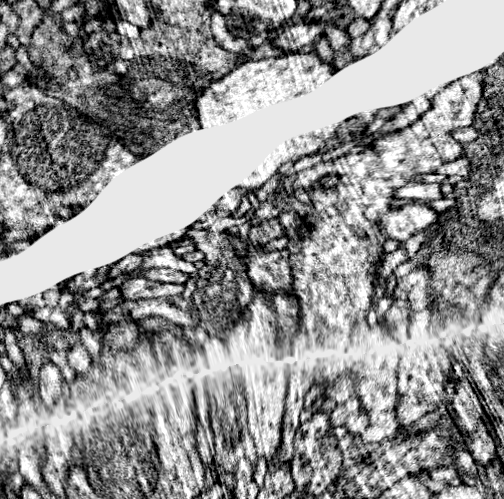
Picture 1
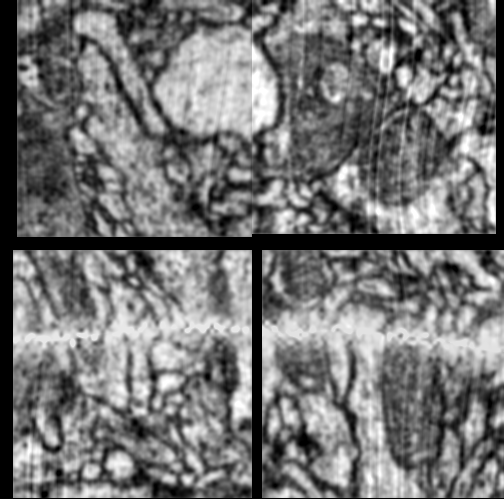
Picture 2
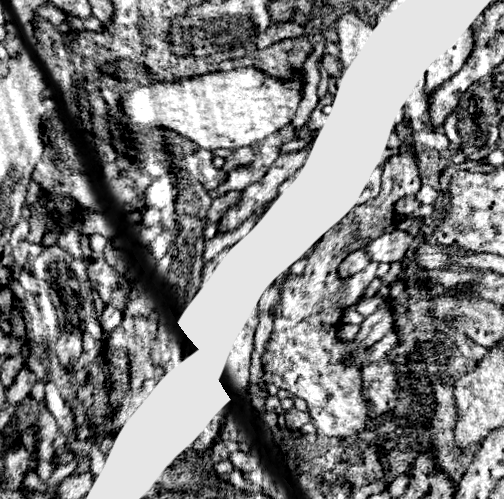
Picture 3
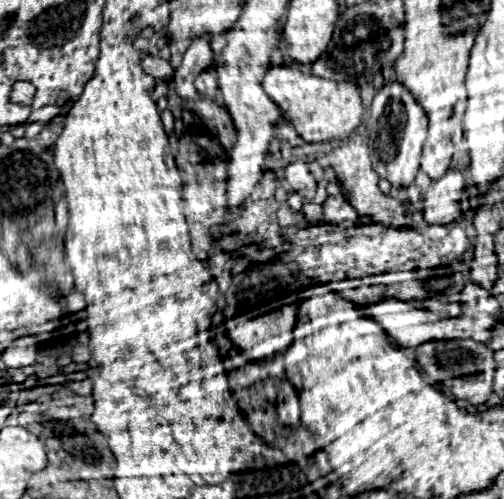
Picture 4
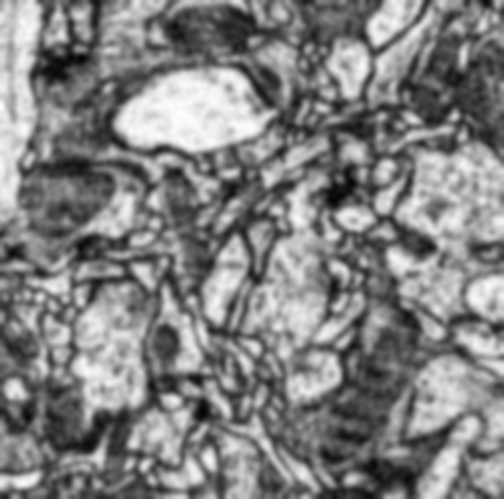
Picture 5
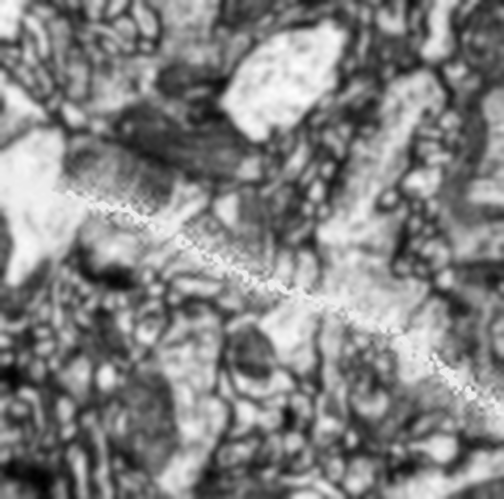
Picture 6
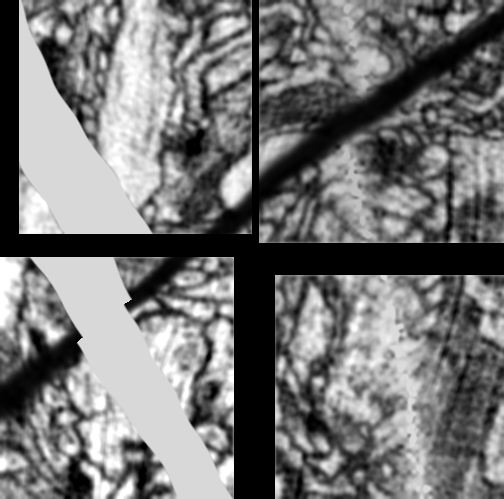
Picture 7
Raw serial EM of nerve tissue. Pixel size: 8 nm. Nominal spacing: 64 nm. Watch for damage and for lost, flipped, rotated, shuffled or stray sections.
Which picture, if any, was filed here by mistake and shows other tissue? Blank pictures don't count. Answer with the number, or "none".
4

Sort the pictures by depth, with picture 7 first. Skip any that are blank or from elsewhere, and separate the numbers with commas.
7, 5, 3, 6, 1, 2

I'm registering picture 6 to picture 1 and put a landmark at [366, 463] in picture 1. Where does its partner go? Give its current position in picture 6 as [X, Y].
[411, 404]

